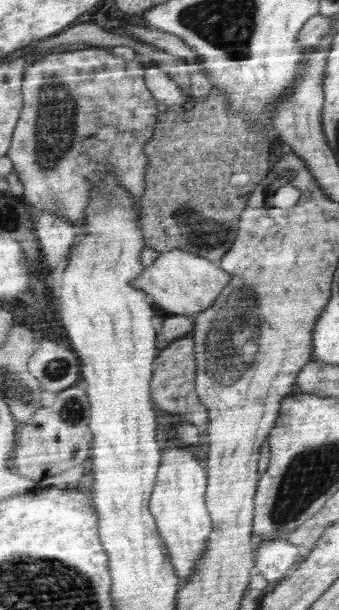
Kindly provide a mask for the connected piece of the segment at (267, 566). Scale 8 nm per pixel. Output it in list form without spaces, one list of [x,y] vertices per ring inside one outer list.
[[[260,538],[254,555],[257,557],[254,565],[257,565],[258,573],[270,583],[283,580],[292,565],[298,561],[296,545],[292,545],[287,539]]]

